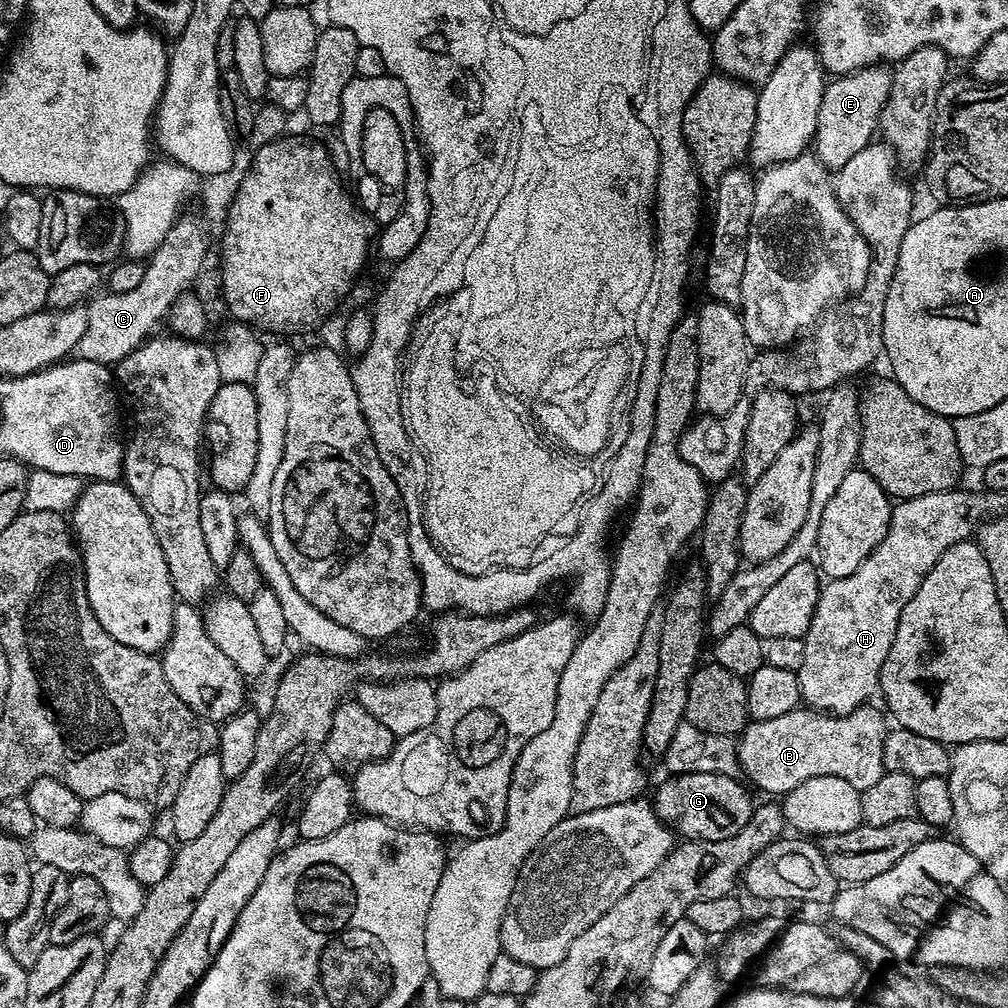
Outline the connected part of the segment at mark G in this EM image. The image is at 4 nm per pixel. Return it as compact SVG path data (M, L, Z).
M691 772L681 776L672 774L656 788L656 797L651 797L650 803L656 810L656 816L666 825L671 825L681 837L689 840L709 840L718 842L722 838L734 838L746 822L750 822L754 811L752 796L739 784L736 776L723 776L713 772Z

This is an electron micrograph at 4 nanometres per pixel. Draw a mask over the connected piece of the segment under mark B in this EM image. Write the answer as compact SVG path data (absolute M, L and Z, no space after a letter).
M801 706L790 710L790 714L780 715L779 718L752 720L738 737L738 759L743 775L748 775L762 791L773 792L776 798L794 790L794 786L819 776L837 776L861 790L874 786L874 782L878 782L878 778L882 778L885 773L883 750L890 724L883 711L880 713L872 707L855 708L845 716L833 716Z

